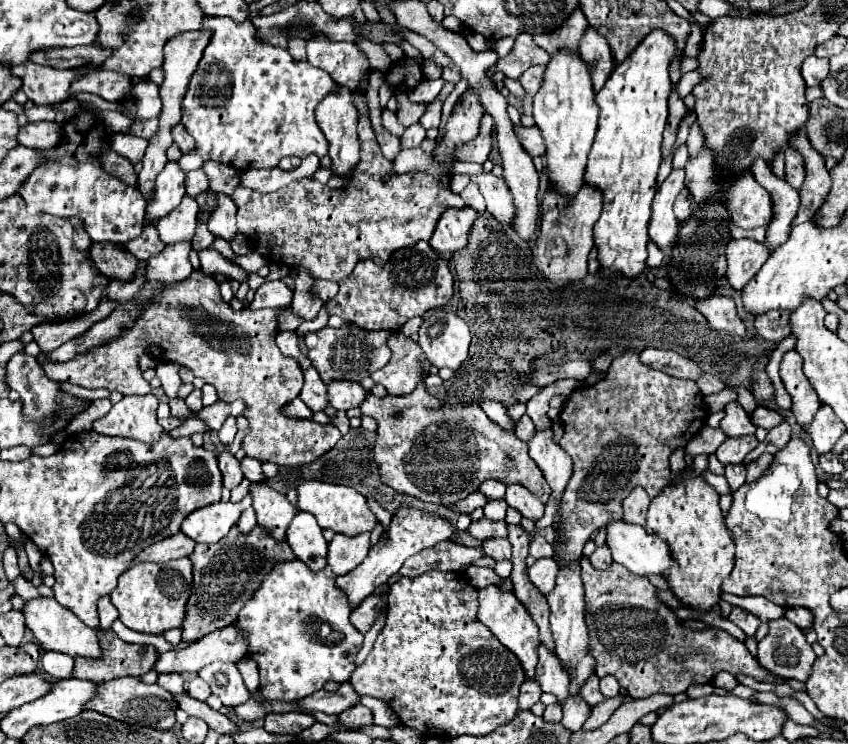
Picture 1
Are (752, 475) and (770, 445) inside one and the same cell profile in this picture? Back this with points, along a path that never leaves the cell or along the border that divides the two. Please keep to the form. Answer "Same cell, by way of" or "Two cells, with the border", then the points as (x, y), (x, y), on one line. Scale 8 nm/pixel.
Two cells, with the border (746, 464), (749, 464), (751, 461), (754, 461), (755, 459), (758, 459), (765, 453), (774, 454)

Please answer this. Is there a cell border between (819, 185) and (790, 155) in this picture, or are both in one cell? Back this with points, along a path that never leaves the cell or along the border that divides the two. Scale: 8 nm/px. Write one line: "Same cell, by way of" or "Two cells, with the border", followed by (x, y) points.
Two cells, with the border (788, 146), (796, 149), (796, 152), (800, 153), (804, 161), (806, 177), (801, 189), (798, 190)

